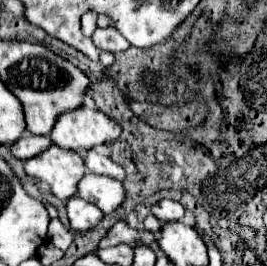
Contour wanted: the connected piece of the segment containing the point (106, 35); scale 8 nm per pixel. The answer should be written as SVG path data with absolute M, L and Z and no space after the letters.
M105 27L105 29L95 29L93 33L93 43L101 49L101 51L125 51L129 47L129 41L115 29L115 27Z

